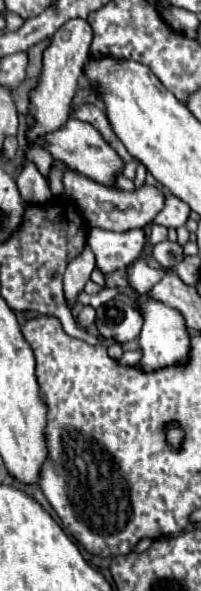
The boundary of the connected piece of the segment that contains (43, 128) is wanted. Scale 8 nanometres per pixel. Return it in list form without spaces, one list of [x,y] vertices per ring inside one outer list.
[[[75,18],[67,24],[63,24],[55,36],[53,44],[45,50],[43,54],[43,72],[39,86],[31,92],[31,104],[29,104],[29,114],[35,118],[35,126],[27,130],[27,140],[43,146],[43,134],[57,130],[69,120],[71,112],[71,100],[73,94],[79,86],[79,78],[83,76],[83,64],[89,58],[89,46],[91,46],[93,30],[87,20]]]

